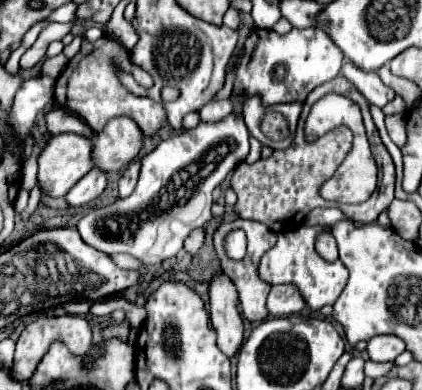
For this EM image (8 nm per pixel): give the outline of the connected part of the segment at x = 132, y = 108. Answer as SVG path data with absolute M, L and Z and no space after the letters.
M101 36L99 40L95 42L89 42L87 38L83 38L83 44L81 44L81 50L75 54L73 60L69 60L63 76L67 78L67 110L75 116L79 116L83 122L87 122L87 126L93 130L93 132L101 132L103 126L111 120L111 118L117 118L117 116L129 116L133 118L139 128L143 130L145 136L153 136L165 120L165 110L161 108L161 104L153 102L151 98L147 96L135 96L131 92L127 92L115 72L113 72L113 66L109 64L109 60L117 60L121 64L121 68L125 72L133 72L137 76L139 82L151 82L151 76L141 70L141 66L133 64L131 56L129 56L129 50L113 40L111 36Z

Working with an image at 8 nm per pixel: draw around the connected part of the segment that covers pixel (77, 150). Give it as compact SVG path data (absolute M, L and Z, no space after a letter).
M63 132L49 140L45 152L39 156L39 184L45 194L57 198L65 196L77 180L81 180L93 168L93 140L83 134Z

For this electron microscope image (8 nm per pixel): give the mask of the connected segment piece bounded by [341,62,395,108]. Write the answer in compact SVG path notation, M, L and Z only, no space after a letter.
M345 62L341 66L341 76L345 76L347 80L351 80L355 84L355 88L361 90L363 96L371 104L375 104L379 108L383 108L395 96L395 92L389 86L385 86L375 72L365 72L365 70L361 70L359 66L355 66L351 62Z

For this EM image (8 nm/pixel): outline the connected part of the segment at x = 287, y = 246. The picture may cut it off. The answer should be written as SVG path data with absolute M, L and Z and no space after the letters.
M299 226L297 230L291 232L281 232L277 234L277 244L263 254L259 262L259 278L267 282L269 286L279 286L279 284L293 284L299 288L305 304L317 312L325 304L335 304L337 296L345 288L347 282L347 268L341 264L341 260L327 262L323 260L317 250L315 250L315 236L321 230L329 230L329 226Z

